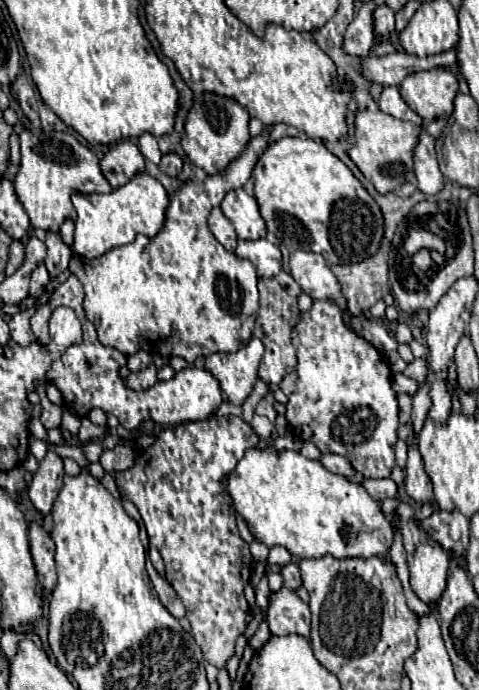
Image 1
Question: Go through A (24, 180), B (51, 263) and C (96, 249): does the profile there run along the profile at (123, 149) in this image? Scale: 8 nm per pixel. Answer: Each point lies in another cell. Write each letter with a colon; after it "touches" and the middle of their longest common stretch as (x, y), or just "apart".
A: touches (103, 175)
B: apart
C: touches (129, 179)

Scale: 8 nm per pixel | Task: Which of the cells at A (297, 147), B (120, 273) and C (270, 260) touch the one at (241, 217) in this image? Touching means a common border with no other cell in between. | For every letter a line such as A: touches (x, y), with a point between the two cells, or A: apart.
A: touches (258, 210)
B: touches (231, 190)
C: touches (253, 240)

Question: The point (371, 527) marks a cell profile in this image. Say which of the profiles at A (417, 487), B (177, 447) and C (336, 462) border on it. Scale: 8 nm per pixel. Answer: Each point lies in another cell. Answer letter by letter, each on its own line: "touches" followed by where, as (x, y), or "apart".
A: apart
B: touches (231, 472)
C: touches (337, 473)

